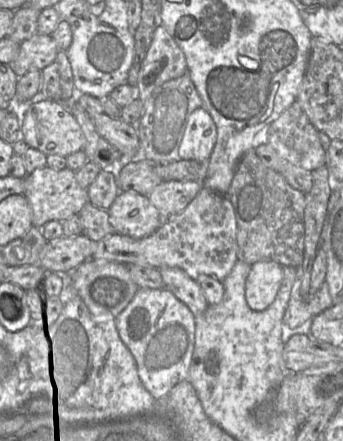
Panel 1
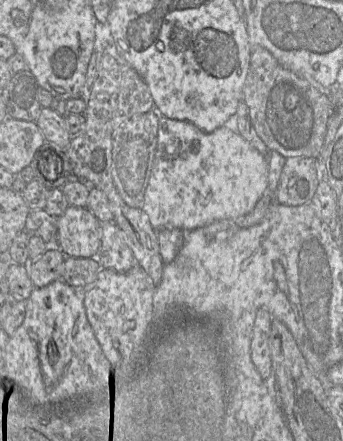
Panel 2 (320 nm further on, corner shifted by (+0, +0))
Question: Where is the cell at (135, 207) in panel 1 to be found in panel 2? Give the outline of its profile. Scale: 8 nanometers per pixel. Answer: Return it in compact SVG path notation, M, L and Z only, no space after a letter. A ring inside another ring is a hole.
M68 206L57 217L55 243L69 257L91 258L101 242L100 221L86 207Z

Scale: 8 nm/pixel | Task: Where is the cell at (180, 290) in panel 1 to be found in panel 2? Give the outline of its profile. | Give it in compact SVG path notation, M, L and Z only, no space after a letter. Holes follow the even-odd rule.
M100 221L100 231L100 247L94 258L101 268L124 273L139 266L132 250L114 222Z

